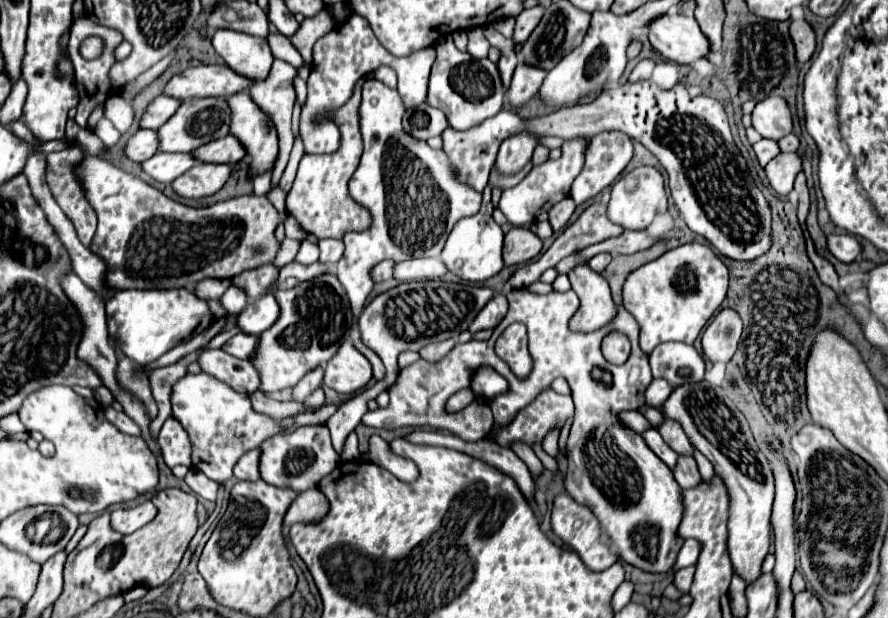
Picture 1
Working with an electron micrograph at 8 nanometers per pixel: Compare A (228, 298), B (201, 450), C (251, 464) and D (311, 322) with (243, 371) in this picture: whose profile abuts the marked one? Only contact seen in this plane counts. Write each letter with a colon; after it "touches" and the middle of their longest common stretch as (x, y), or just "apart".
A: apart
B: touches (225, 383)
C: apart
D: touches (257, 372)

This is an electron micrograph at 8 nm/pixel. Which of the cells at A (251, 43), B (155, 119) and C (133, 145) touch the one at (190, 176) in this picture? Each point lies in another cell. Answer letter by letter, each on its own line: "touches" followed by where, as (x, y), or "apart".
A: apart
B: apart
C: apart

